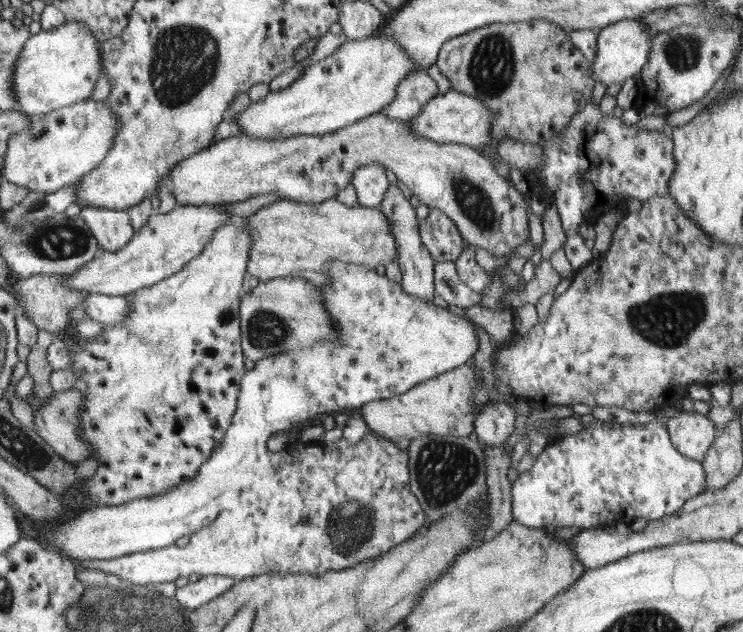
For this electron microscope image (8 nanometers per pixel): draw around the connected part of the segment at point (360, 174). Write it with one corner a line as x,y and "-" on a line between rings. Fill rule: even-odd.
368,164
359,168
351,180
356,189
358,205
364,208
379,208
386,199
390,184
385,174
385,168
378,164

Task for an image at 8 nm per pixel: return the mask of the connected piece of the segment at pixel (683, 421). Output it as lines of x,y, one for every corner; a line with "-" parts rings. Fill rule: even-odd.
681,410
671,416
665,426
672,443
684,456
702,461
710,445
716,440
716,430
707,415

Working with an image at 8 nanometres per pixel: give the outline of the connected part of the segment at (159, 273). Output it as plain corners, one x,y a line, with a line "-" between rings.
178,205
167,214
154,212
148,218
146,226
142,226
138,232
134,233
131,242
126,247
114,252
101,250
92,260
82,264
73,273
63,274
62,276
65,276
63,284
72,291
86,294
94,292
114,297
126,297
140,288
150,288
160,280
182,271
187,263
202,254
204,247
211,242
212,236
221,227
227,226
231,218
234,217
228,215
225,205

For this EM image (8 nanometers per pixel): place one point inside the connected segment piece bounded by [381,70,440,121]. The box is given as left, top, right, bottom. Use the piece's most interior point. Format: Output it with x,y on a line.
418,89

